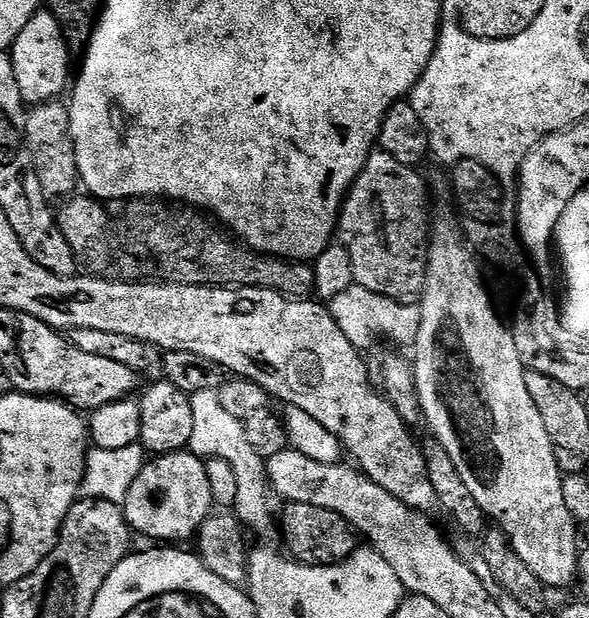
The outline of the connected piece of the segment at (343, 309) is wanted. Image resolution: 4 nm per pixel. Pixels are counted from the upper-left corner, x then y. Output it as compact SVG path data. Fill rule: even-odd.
M352 283L343 293L336 294L328 307L336 326L344 330L344 338L348 338L348 342L359 350L372 347L381 336L412 346L420 334L422 310L418 304L401 304L392 298L384 298L384 294L372 294L372 290L364 290L356 283Z

